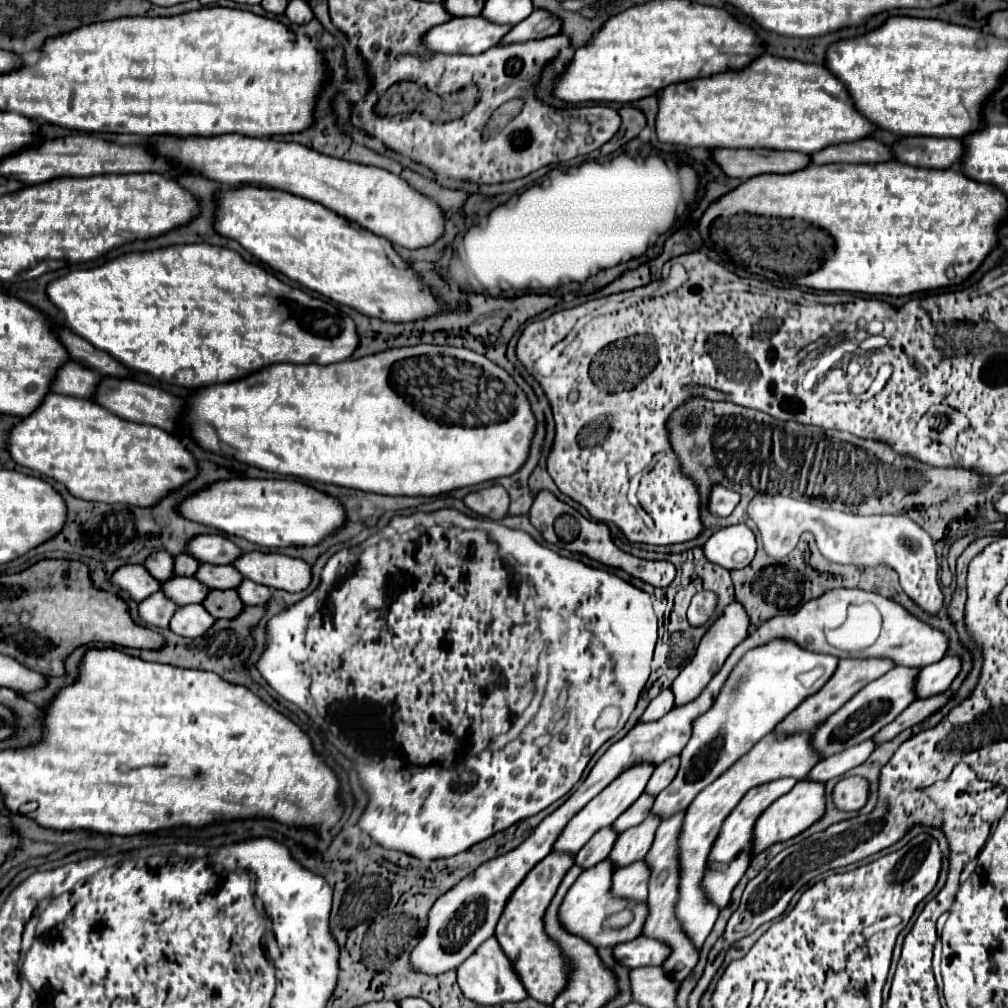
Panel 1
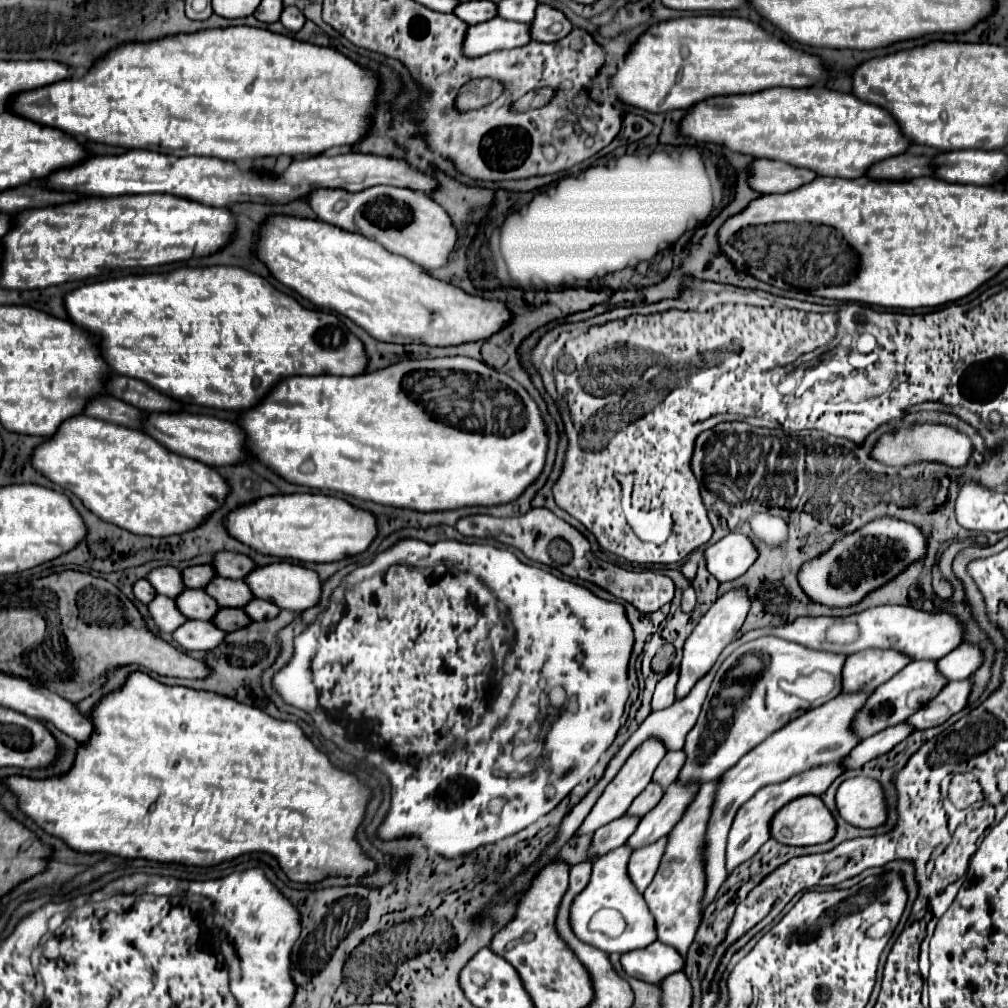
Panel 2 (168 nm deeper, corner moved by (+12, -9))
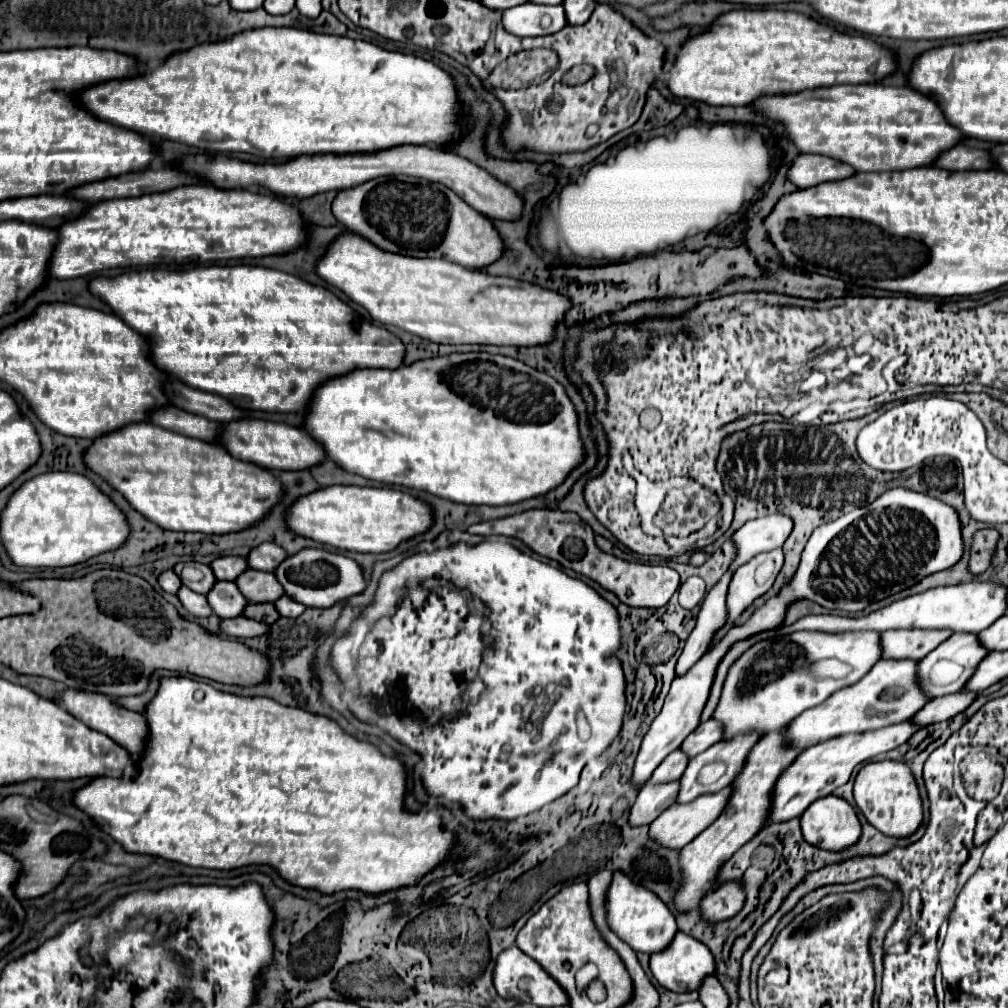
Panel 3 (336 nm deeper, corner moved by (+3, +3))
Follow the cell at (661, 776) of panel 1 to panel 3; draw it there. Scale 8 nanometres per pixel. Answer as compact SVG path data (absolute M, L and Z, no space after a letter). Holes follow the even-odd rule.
M707 720L707 722L701 722L699 728L695 728L695 732L691 732L683 744L679 746L681 752L685 752L689 758L705 752L709 746L713 746L715 742L721 740L721 724L715 722L715 720Z

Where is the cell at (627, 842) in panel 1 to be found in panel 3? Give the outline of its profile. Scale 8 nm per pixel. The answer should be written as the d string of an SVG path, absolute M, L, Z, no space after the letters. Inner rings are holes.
M749 732L749 734L741 734L741 736L735 736L733 740L729 742L717 742L713 744L711 748L707 748L705 752L701 752L699 756L691 758L683 776L679 778L679 794L677 794L677 804L689 804L691 800L707 794L707 792L719 792L723 790L725 786L731 784L731 780L739 774L741 766L745 764L745 758L749 754L749 750L753 748L753 744L759 740L759 734L755 732Z

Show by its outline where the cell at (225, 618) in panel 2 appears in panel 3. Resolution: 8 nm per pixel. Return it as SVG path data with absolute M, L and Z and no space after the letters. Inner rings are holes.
M269 602L267 604L247 604L247 610L243 610L243 616L265 622L265 624L273 624L279 618L279 614L275 612L275 606Z

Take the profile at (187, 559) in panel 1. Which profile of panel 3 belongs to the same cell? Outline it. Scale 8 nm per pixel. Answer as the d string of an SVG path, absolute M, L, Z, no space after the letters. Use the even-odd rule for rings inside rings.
M221 556L215 558L209 566L217 580L235 580L243 570L247 570L247 560L239 556Z

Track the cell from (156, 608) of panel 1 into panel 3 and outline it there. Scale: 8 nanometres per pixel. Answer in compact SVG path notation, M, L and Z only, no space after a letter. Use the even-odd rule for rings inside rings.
M181 586L177 592L177 598L181 600L183 608L193 616L211 616L213 610L207 606L207 598L203 594L197 594L193 590L187 590L187 586Z

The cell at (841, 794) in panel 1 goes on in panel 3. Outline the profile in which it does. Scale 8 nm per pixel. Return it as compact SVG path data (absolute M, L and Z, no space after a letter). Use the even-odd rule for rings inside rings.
M881 760L881 762L865 764L855 776L853 796L867 822L887 836L905 838L913 834L923 820L921 798L913 774L909 766L905 766L899 760Z

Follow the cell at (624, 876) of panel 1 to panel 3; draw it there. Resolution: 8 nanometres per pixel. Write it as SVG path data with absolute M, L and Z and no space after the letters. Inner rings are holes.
M723 788L717 794L699 796L691 804L673 804L649 824L651 840L663 844L663 848L683 848L723 812L727 798L729 788Z

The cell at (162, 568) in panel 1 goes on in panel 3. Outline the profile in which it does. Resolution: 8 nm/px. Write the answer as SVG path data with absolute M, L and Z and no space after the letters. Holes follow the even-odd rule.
M179 562L175 564L175 574L181 578L183 586L199 592L199 594L207 594L209 588L215 584L215 576L211 572L209 566L199 564L199 562Z

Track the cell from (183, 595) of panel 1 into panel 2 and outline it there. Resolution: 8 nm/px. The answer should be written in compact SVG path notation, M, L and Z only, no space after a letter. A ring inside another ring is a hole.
M184 590L182 596L176 598L176 604L178 604L178 610L188 616L188 620L214 620L214 616L218 614L218 602L208 596L206 592L202 590Z

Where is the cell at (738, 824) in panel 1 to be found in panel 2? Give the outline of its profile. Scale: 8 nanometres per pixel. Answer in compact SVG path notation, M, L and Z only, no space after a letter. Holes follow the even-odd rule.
M834 760L834 762L828 762L828 764L820 764L820 766L814 766L810 770L804 770L784 782L778 782L778 784L770 784L770 786L764 786L762 790L758 790L746 804L742 804L742 808L738 810L736 818L734 818L734 824L730 828L730 834L728 834L728 846L726 846L726 868L728 872L732 872L738 864L742 864L744 860L748 860L750 856L754 856L758 852L758 848L770 840L770 822L774 818L774 814L784 808L788 802L800 798L800 796L806 796L806 794L812 794L812 796L820 796L822 792L826 792L830 788L830 784L846 772L846 766L842 760Z

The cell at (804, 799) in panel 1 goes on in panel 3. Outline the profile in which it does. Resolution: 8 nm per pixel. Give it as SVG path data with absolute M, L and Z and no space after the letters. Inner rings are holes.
M833 794L815 800L799 816L799 822L805 840L827 850L843 850L861 836L861 824L853 806Z

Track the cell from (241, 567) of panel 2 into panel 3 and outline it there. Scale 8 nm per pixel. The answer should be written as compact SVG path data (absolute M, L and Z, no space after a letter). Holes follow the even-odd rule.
M263 542L257 548L253 548L247 556L247 564L253 570L265 570L265 572L273 572L283 560L287 558L287 552L273 544L273 542Z

